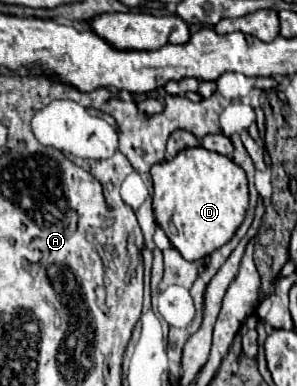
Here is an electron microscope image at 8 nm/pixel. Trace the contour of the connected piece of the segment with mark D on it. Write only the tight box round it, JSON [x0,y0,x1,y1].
[151,147,249,261]

